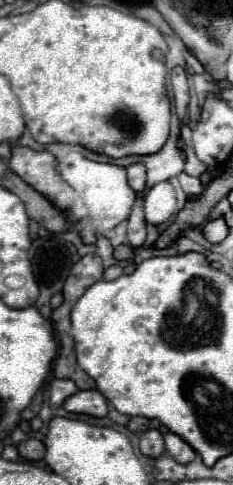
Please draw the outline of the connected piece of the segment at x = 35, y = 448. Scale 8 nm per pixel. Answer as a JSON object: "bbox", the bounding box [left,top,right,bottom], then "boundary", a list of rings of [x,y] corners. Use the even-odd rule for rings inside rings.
{"bbox":[16,439,46,462],"boundary":[[[28,439],[28,441],[20,443],[16,449],[18,449],[18,453],[23,459],[30,462],[41,460],[44,457],[44,453],[46,453],[44,443],[38,441],[38,439]]]}

